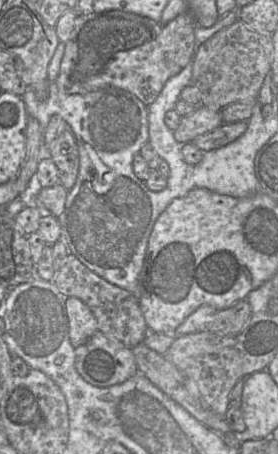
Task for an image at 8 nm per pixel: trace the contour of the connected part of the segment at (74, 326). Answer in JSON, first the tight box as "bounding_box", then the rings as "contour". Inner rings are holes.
{"bounding_box":[67,297,98,348],"contour":[[[67,297],[69,338],[74,348],[84,344],[98,331],[97,320],[90,308],[77,297]]]}

